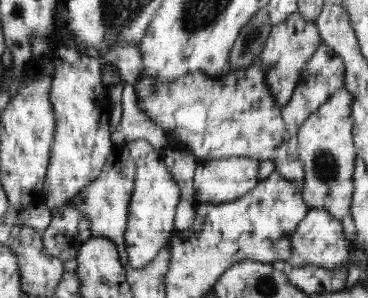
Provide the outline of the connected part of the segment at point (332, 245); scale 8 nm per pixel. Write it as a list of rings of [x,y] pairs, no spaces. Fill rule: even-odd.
[[[311,208],[307,215],[299,222],[291,241],[293,247],[290,249],[290,256],[280,263],[280,267],[290,270],[305,264],[311,264],[317,267],[329,268],[329,270],[336,270],[343,266],[347,268],[350,266],[350,249],[351,243],[347,241],[345,236],[342,220],[335,219],[327,210]]]

